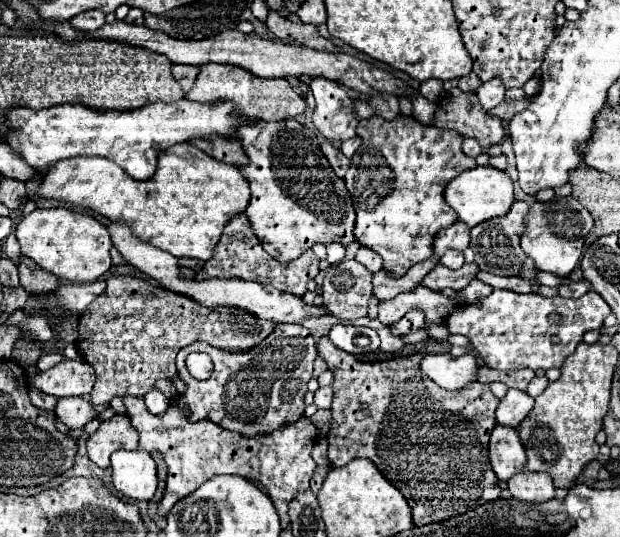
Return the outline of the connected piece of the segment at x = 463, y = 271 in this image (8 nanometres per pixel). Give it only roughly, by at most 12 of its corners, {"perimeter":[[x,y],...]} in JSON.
{"perimeter":[[466,262],[458,270],[442,264],[420,286],[430,290],[466,288],[480,268]]}

